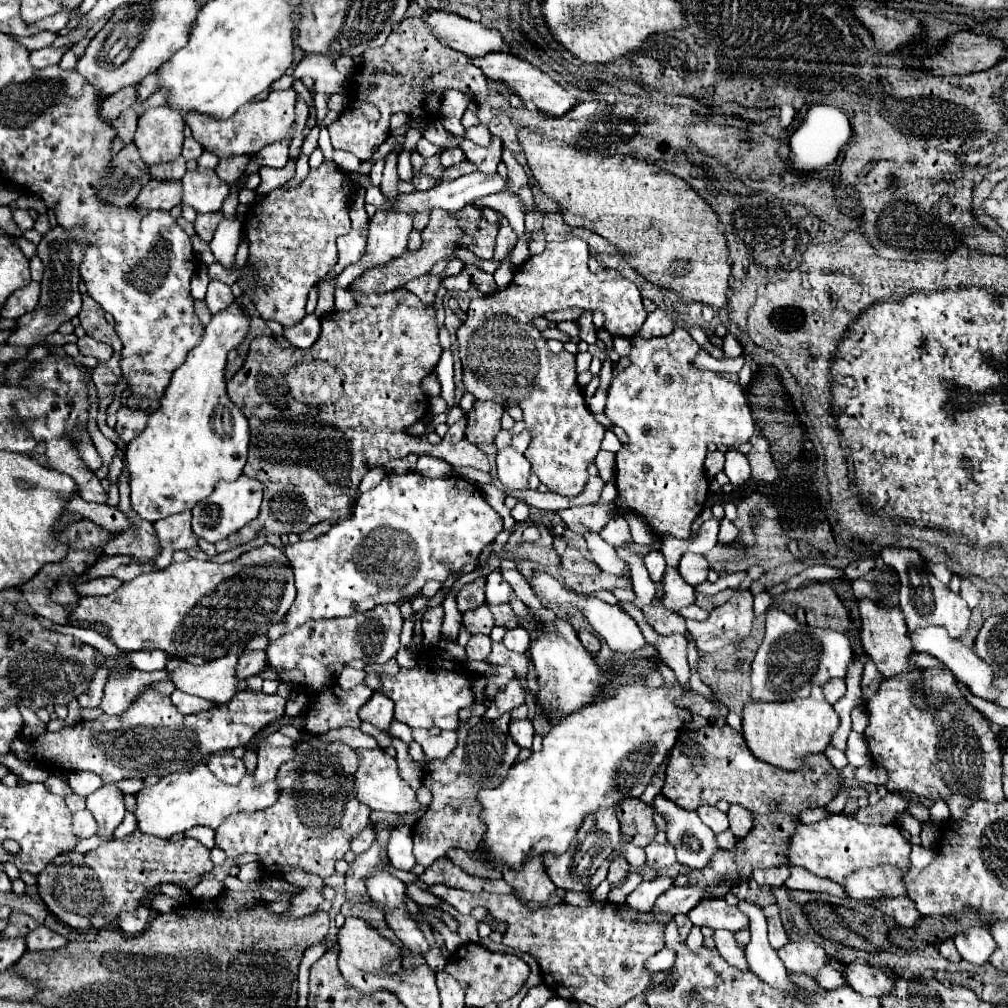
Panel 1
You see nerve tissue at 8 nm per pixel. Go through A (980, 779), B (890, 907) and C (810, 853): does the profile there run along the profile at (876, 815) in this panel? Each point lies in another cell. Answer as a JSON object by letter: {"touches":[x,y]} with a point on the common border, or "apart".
{"A":{"touches":[898,792]},"B":"apart","C":{"touches":[871,824]}}

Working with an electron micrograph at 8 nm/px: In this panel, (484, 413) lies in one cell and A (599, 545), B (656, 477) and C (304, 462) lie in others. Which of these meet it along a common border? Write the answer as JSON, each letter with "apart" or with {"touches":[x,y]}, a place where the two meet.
{"A":"apart","B":"apart","C":{"touches":[470,442]}}

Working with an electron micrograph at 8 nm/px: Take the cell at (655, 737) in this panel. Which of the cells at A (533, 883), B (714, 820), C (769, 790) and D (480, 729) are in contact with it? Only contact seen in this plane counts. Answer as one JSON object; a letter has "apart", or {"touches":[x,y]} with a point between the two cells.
{"A":{"touches":[521,866]},"B":"apart","C":{"touches":[675,740]},"D":{"touches":[480,803]}}

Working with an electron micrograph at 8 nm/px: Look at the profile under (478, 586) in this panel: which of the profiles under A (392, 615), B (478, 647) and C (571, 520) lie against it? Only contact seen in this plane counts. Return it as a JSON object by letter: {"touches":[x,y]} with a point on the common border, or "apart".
{"A":"apart","B":"apart","C":"apart"}

